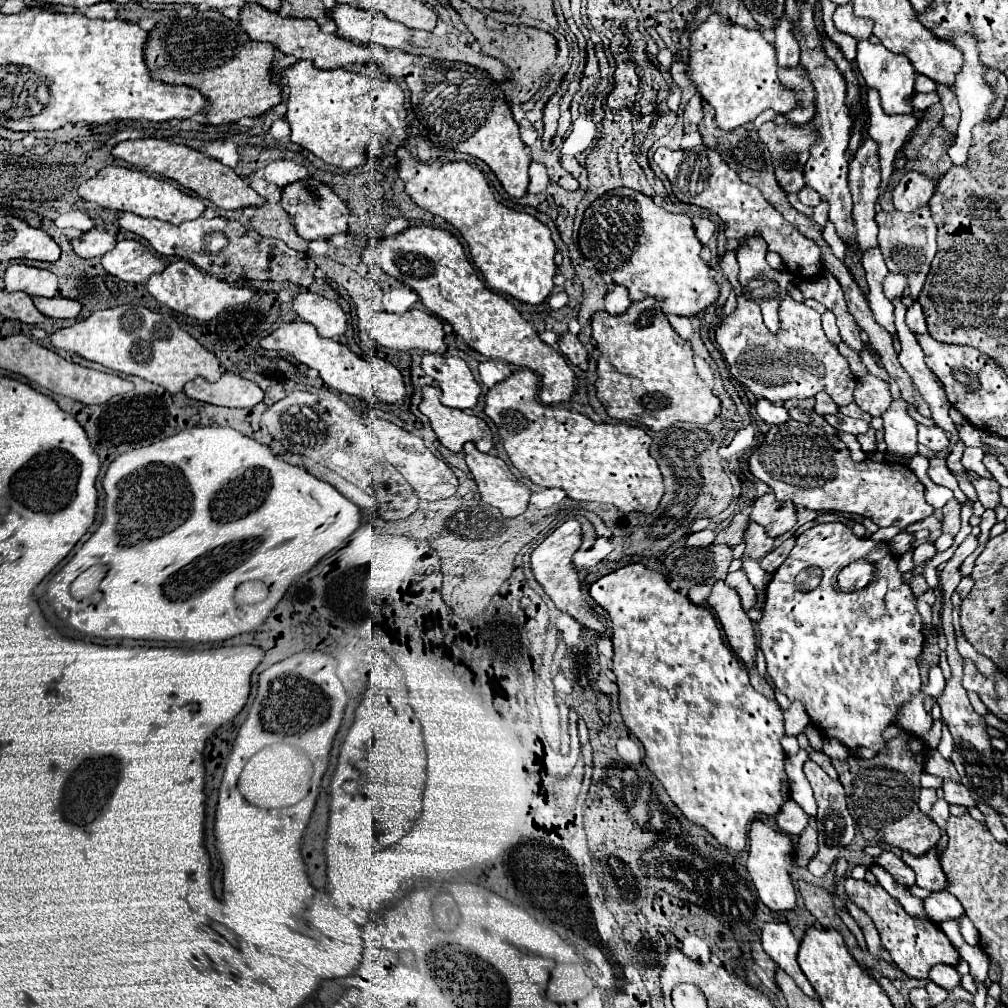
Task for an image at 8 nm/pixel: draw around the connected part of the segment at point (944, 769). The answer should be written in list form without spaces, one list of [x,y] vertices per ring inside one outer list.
[[[928,750],[928,758],[926,758],[926,762],[924,762],[924,770],[926,770],[928,774],[936,774],[936,776],[940,776],[940,778],[958,780],[958,782],[960,782],[960,776],[958,776],[954,764],[952,764],[950,760],[942,758],[938,750]]]

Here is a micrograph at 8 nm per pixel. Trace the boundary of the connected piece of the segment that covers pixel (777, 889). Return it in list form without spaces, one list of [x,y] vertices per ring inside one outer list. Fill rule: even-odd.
[[[756,820],[750,826],[748,832],[748,862],[746,868],[750,872],[750,878],[756,886],[758,898],[774,912],[782,912],[782,910],[792,910],[796,906],[796,892],[788,874],[788,868],[794,864],[794,844],[792,840],[778,832],[776,828],[766,826],[764,822]]]

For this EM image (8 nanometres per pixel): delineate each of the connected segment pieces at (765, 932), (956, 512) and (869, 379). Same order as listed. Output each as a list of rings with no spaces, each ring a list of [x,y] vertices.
[[[772,922],[762,928],[762,948],[764,952],[776,962],[778,968],[782,968],[794,982],[796,986],[810,998],[818,998],[810,982],[806,980],[804,972],[800,970],[796,962],[798,954],[798,938],[792,934],[790,926],[784,922]]]
[[[948,500],[946,506],[942,508],[944,518],[942,518],[942,532],[948,532],[952,536],[958,534],[960,530],[960,504],[956,500]]]
[[[872,374],[858,378],[856,390],[854,390],[854,402],[860,408],[864,408],[866,412],[870,412],[872,416],[880,416],[884,412],[884,408],[888,408],[892,402],[888,382],[880,380]]]

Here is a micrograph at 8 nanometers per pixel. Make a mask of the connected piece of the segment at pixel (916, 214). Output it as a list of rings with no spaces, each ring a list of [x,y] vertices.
[[[920,206],[912,210],[910,214],[900,214],[900,212],[878,212],[876,214],[878,222],[878,244],[884,256],[884,262],[890,272],[902,272],[908,280],[910,294],[916,300],[924,286],[926,274],[930,270],[930,262],[936,254],[936,224],[932,220],[932,214],[928,206]]]

